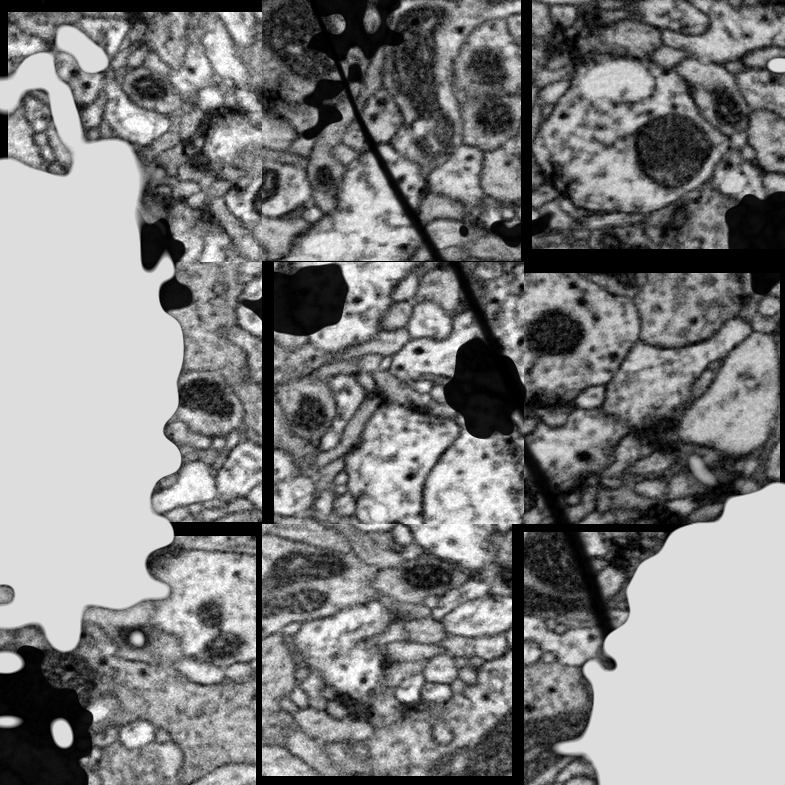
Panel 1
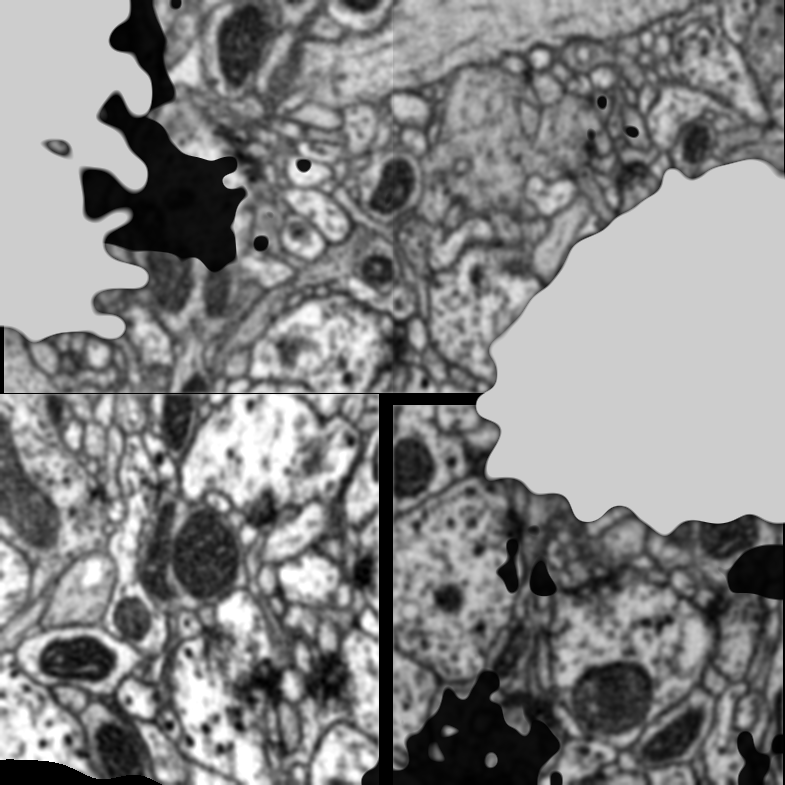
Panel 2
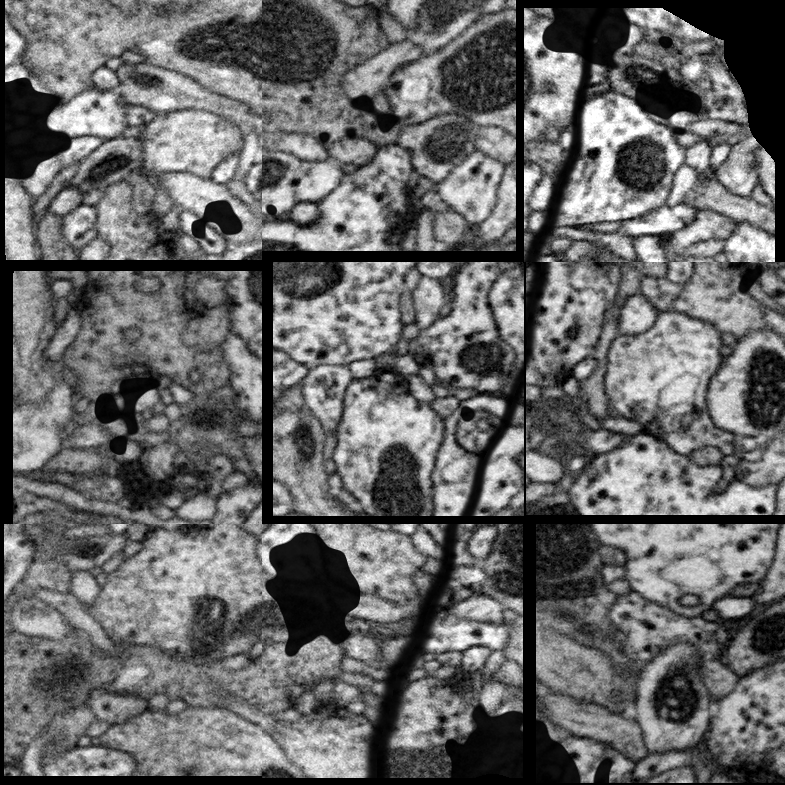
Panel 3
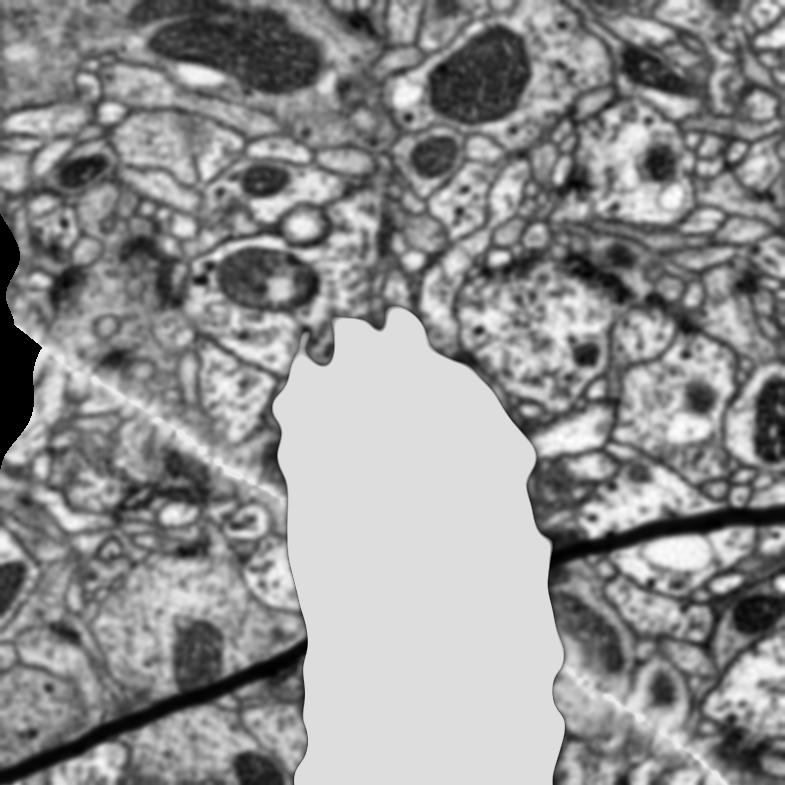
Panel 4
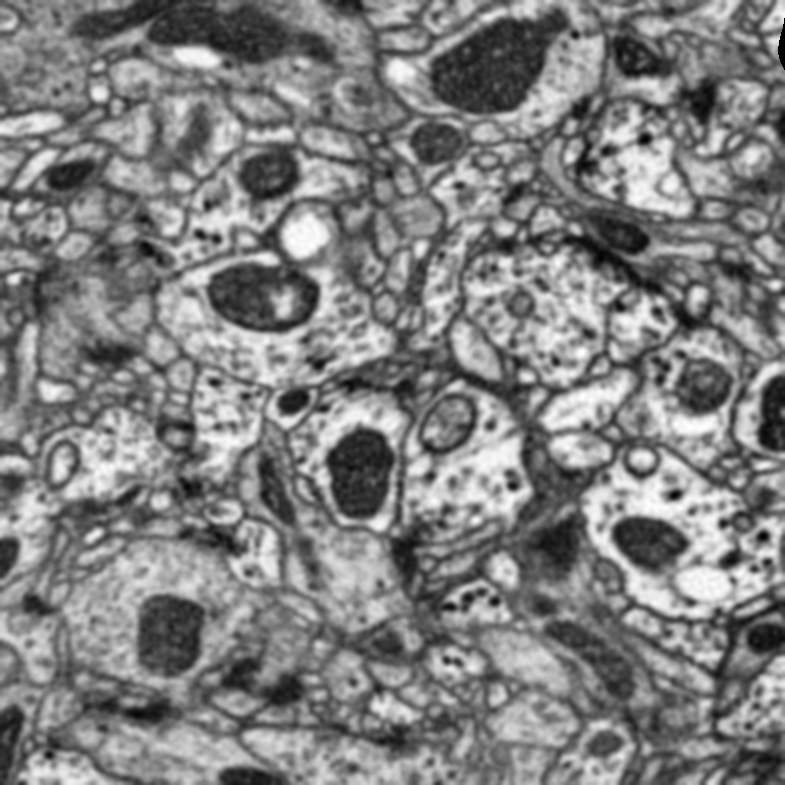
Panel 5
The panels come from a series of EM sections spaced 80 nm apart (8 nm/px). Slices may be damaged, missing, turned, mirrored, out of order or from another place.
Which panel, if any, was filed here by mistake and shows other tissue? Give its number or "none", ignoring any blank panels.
none

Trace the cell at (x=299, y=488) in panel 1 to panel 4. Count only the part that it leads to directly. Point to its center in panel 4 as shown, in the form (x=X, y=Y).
(x=252, y=523)

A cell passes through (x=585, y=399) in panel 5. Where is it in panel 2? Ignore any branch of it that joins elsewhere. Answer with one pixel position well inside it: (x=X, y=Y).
(x=263, y=456)

